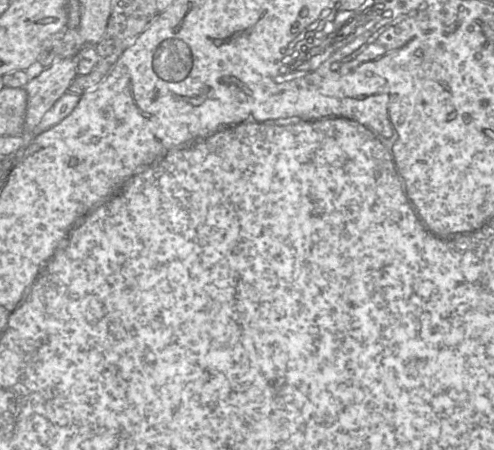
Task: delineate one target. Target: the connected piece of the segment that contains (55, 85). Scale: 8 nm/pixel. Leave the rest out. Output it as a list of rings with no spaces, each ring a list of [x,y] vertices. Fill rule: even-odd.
[[[77,55],[68,58],[59,58],[47,68],[36,69],[25,89],[27,92],[27,113],[24,123],[24,135],[29,135],[37,128],[45,113],[55,102],[68,91],[68,88],[77,73]]]

